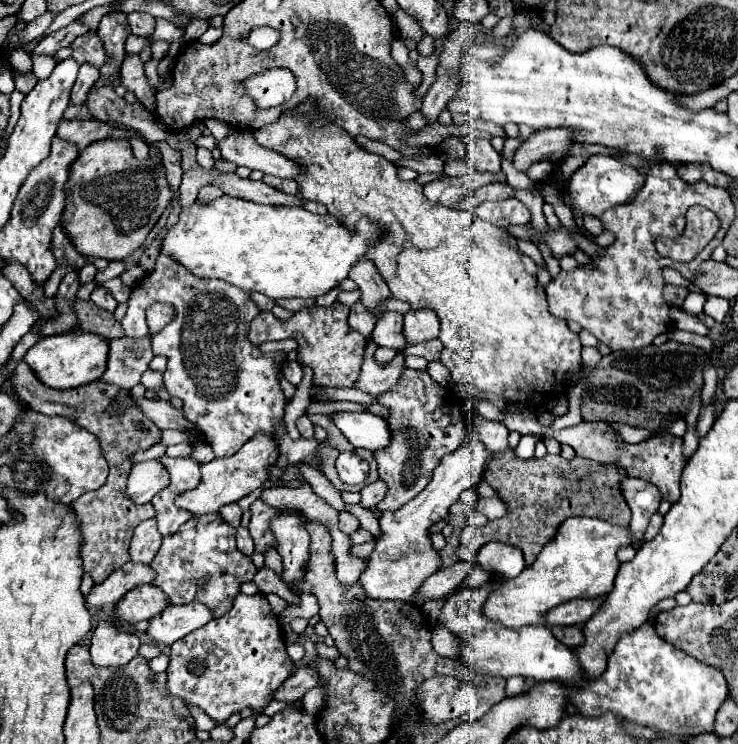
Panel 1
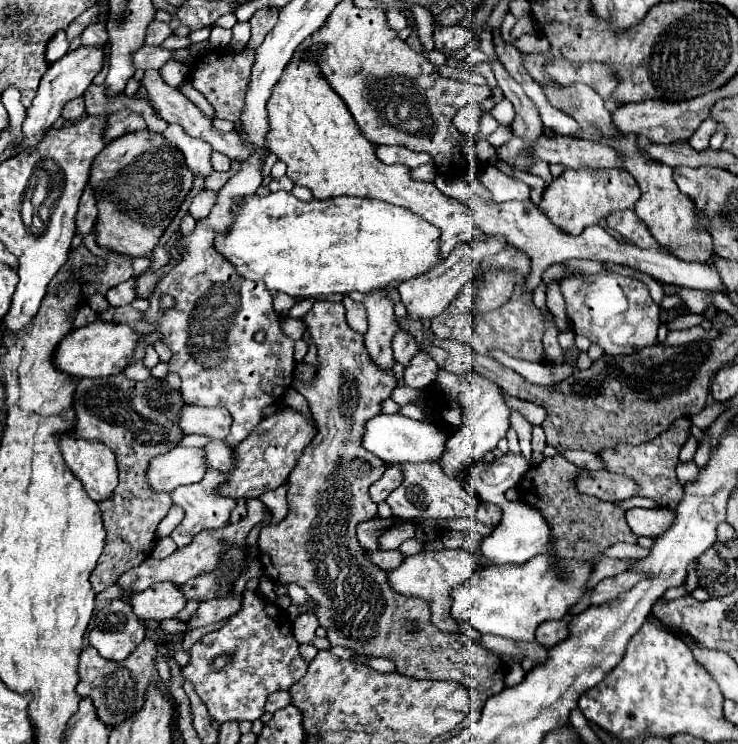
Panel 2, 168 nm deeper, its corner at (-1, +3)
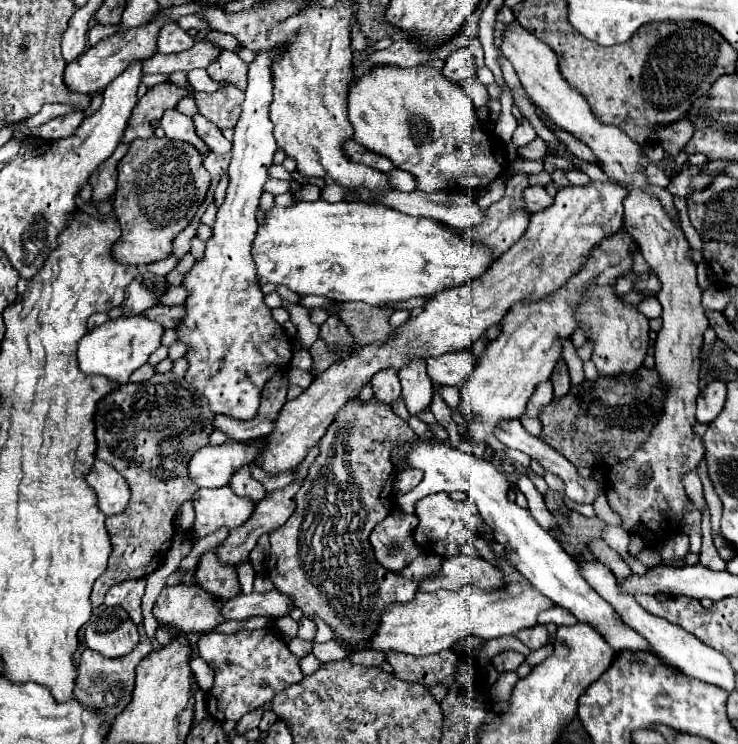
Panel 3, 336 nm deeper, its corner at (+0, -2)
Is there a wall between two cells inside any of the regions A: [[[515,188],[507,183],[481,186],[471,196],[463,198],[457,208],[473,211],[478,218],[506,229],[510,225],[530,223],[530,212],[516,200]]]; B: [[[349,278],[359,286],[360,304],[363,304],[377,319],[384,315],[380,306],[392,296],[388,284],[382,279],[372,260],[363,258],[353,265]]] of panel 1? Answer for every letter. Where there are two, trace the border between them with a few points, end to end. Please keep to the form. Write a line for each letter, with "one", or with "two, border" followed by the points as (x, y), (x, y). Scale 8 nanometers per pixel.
A: two, border (513, 197), (496, 201), (482, 201), (473, 211)
B: one

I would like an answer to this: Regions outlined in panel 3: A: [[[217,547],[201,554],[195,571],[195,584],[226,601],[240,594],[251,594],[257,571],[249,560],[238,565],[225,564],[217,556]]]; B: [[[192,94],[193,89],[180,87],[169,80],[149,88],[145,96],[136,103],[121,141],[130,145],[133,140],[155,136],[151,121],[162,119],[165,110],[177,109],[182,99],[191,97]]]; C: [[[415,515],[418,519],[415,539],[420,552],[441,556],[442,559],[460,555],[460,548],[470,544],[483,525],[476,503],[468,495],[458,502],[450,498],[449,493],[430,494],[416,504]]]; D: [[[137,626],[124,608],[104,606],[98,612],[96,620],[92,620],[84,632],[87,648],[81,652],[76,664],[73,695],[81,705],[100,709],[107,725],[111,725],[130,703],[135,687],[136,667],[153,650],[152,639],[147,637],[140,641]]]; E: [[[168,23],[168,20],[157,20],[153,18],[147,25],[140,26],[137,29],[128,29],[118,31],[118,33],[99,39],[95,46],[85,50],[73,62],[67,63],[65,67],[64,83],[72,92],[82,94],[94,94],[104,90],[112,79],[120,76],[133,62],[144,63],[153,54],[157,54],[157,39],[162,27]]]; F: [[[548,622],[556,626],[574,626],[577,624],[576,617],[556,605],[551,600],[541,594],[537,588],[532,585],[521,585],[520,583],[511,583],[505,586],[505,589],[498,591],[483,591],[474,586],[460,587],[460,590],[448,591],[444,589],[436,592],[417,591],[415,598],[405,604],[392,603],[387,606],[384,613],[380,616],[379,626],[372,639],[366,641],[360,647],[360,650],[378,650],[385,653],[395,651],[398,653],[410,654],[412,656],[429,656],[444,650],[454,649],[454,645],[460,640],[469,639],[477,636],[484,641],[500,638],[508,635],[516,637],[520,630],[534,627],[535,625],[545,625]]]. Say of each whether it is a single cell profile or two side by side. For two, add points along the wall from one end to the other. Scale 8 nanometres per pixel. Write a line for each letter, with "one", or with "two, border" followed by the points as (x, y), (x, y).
A: two, border (236, 565), (236, 573), (243, 593)
B: one
C: one
D: two, border (139, 640), (132, 649), (123, 656), (118, 657), (106, 657), (99, 651), (87, 647)
E: one
F: two, border (555, 605), (546, 608), (536, 617), (537, 624)

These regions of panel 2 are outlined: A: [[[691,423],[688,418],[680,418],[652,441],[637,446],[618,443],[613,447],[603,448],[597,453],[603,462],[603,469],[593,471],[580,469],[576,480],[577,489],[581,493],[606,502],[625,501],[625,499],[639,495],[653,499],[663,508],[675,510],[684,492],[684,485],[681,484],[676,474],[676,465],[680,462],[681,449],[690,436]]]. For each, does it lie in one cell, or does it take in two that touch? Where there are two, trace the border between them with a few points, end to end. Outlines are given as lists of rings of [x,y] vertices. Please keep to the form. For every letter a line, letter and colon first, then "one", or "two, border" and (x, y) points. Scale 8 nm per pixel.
A: two, border (602, 469), (630, 476), (637, 484), (637, 492), (639, 494)

